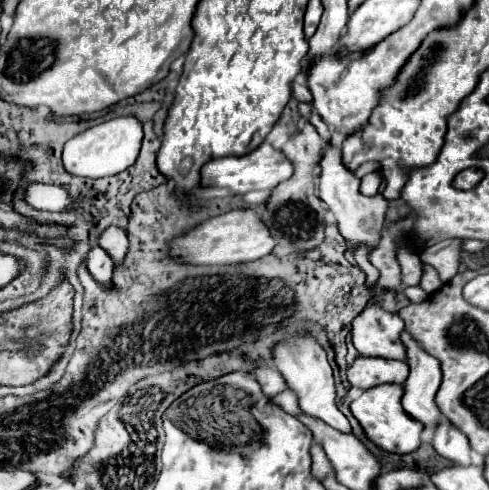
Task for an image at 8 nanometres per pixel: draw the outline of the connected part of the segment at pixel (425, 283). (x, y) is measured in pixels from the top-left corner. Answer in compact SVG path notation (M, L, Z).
M424 266L424 276L422 276L422 290L432 296L442 288L442 282L438 278L438 272L432 266Z

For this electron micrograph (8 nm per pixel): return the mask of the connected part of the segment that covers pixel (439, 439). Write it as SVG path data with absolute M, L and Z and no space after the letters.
M442 416L438 426L434 428L432 446L440 456L444 456L460 466L470 464L470 442L458 428L454 428L454 424L450 424L446 420L446 416Z

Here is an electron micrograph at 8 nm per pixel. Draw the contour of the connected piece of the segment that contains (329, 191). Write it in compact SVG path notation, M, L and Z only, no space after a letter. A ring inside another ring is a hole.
M330 144L324 150L320 166L322 166L322 172L320 172L320 182L318 182L318 196L334 212L334 216L338 220L340 234L346 238L346 242L348 242L352 252L358 246L362 246L362 244L368 246L368 250L372 252L380 244L380 236L382 236L382 228L384 228L384 218L386 218L390 202L382 194L378 194L376 198L366 198L366 196L360 194L358 178L354 176L354 172L346 170L346 166L342 164L340 148Z

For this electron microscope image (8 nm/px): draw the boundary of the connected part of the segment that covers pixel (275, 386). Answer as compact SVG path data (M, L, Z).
M260 366L252 374L258 380L258 384L262 386L262 390L264 390L266 396L274 396L274 394L278 394L278 392L282 392L286 388L286 382L274 370L274 366Z

